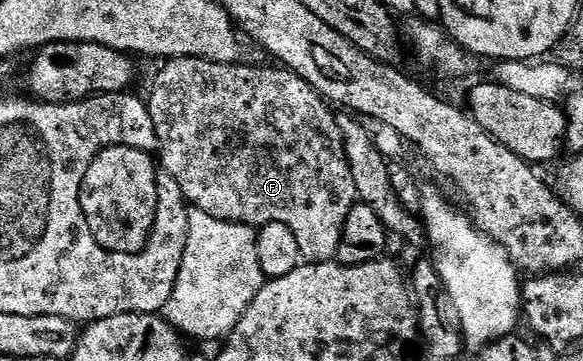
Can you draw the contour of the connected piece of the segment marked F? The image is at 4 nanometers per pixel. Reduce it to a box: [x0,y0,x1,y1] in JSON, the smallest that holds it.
[146,58,357,262]

